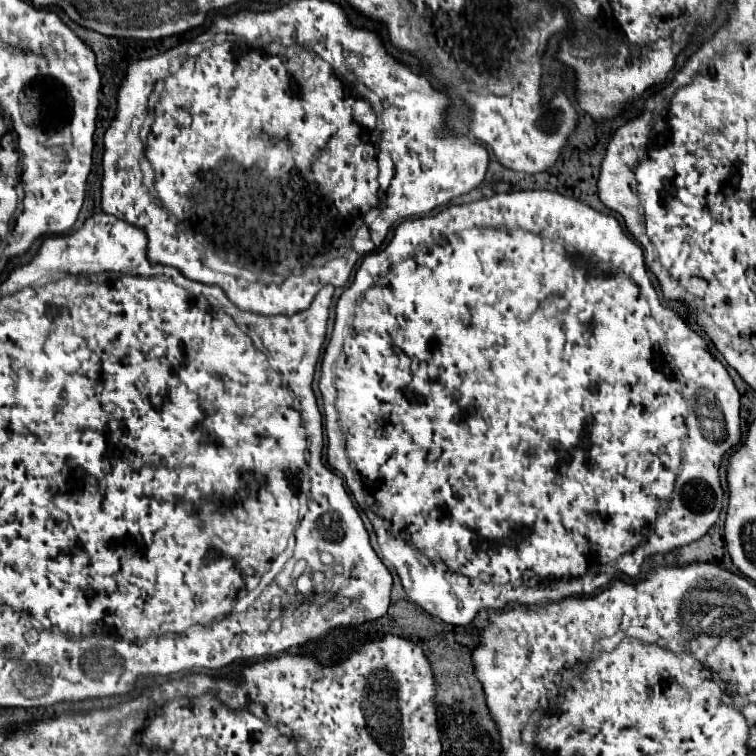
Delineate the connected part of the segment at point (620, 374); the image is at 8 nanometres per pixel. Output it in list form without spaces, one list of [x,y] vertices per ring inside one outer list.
[[[518,190],[517,193],[501,193],[501,195],[495,195],[491,199],[481,199],[481,201],[468,204],[450,206],[449,209],[439,211],[434,215],[407,219],[395,229],[395,235],[393,235],[393,239],[389,241],[387,247],[369,253],[363,259],[363,263],[359,265],[353,285],[347,287],[337,301],[333,335],[331,335],[331,341],[325,349],[323,363],[321,363],[319,389],[321,389],[321,395],[323,395],[323,415],[325,415],[325,429],[327,429],[327,439],[329,439],[327,461],[335,471],[339,471],[345,477],[345,483],[347,483],[349,491],[353,493],[355,501],[359,503],[359,507],[365,511],[365,515],[373,523],[383,559],[389,561],[395,567],[397,575],[401,577],[401,583],[403,583],[403,589],[405,589],[407,597],[413,603],[417,603],[421,609],[425,609],[429,615],[439,617],[441,621],[451,623],[451,625],[467,627],[475,621],[475,617],[481,611],[487,611],[487,609],[505,609],[513,603],[519,603],[519,605],[537,605],[537,603],[549,603],[549,601],[557,603],[557,601],[563,601],[563,599],[579,595],[579,593],[581,595],[593,595],[593,591],[597,591],[599,587],[609,585],[613,581],[613,577],[617,577],[617,573],[627,575],[631,579],[639,577],[641,565],[649,557],[665,555],[673,549],[685,547],[685,545],[701,539],[717,523],[719,513],[723,509],[725,493],[723,493],[723,487],[719,483],[721,461],[741,441],[739,393],[737,393],[737,387],[735,387],[729,371],[725,369],[725,365],[719,363],[719,359],[715,359],[707,351],[707,343],[695,331],[691,331],[691,333],[687,333],[687,331],[691,331],[691,329],[689,329],[686,319],[684,320],[681,315],[675,315],[673,309],[669,309],[661,303],[659,293],[653,285],[653,277],[651,277],[651,273],[647,273],[647,267],[643,263],[641,247],[637,243],[633,243],[623,233],[619,221],[613,215],[599,213],[599,211],[591,209],[589,205],[577,201],[577,199],[559,195],[555,191]]]

